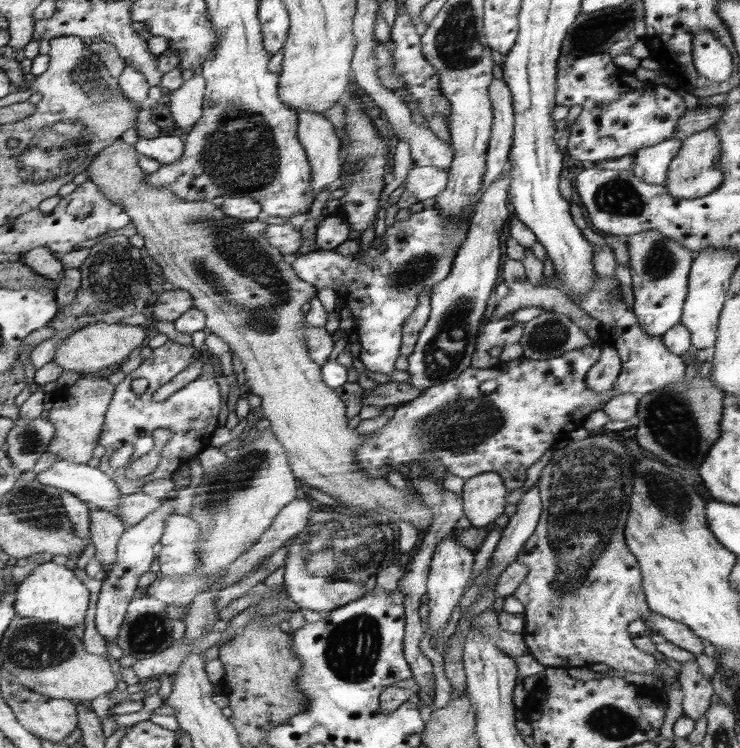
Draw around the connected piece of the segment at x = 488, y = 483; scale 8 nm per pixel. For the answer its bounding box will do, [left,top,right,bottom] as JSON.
[461,472,509,528]

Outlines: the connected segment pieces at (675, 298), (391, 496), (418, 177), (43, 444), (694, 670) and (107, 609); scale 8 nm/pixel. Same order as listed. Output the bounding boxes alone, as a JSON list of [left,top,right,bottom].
[[625,230,695,336],[88,140,432,533],[405,165,449,202],[4,418,57,473],[679,660,715,721],[96,499,174,642]]

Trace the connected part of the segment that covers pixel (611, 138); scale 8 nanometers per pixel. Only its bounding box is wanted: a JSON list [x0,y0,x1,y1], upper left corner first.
[556,52,687,165]

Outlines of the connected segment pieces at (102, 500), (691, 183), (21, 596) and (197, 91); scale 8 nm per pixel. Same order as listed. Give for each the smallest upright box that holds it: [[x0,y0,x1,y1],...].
[[39,460,122,515],[664,129,724,198],[13,562,90,630],[171,75,205,135]]

